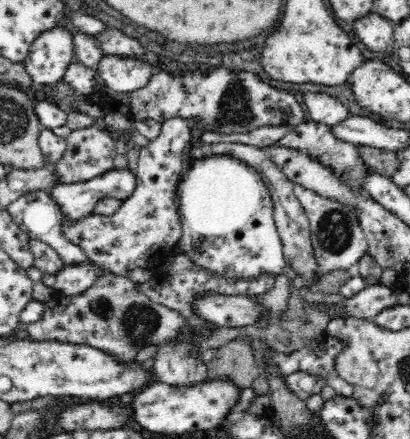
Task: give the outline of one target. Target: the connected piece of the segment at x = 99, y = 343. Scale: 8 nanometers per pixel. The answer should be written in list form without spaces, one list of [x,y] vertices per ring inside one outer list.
[[[107,273],[80,295],[55,294],[44,302],[41,319],[27,324],[33,340],[87,345],[120,357],[125,363],[143,363],[159,343],[183,331],[186,320],[177,312],[155,303],[137,291],[137,285],[123,277]]]

